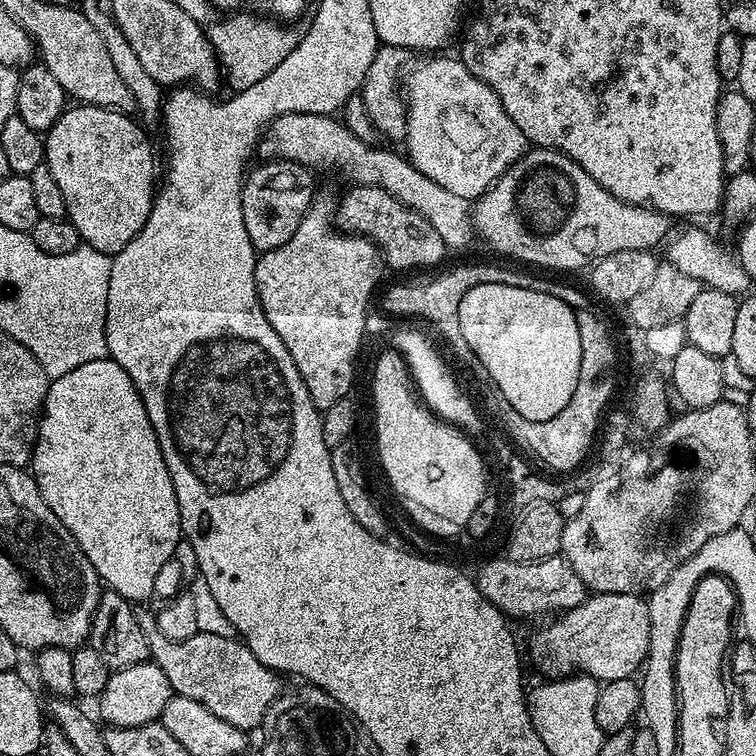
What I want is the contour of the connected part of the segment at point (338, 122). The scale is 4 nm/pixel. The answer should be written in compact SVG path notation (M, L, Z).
M290 112L267 125L258 152L268 160L290 160L293 164L303 164L309 170L329 168L332 172L341 172L346 179L352 180L348 182L353 185L386 190L386 194L398 198L398 202L426 218L426 222L438 230L438 238L442 238L445 249L460 248L468 239L473 239L469 201L458 198L458 194L450 194L450 190L446 190L446 186L438 186L434 178L426 178L426 174L415 168L407 155L400 153L399 156L388 148L380 147L362 142L346 127L343 119L335 115Z

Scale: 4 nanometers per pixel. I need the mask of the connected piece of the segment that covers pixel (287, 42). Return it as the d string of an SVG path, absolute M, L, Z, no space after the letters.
M236 12L229 16L232 17L209 23L205 29L205 36L215 50L226 82L228 80L233 87L232 90L237 92L252 86L255 82L260 82L270 74L286 55L294 50L301 33L280 25L283 23L279 21L258 18L254 12Z

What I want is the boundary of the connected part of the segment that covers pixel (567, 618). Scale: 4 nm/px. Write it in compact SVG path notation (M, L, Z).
M631 592L592 594L549 620L552 621L536 636L536 652L557 677L580 673L599 682L626 680L635 677L647 661L652 627L648 601L643 595Z

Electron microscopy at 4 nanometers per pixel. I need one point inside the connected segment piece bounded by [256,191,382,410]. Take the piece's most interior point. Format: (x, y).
(315, 289)

